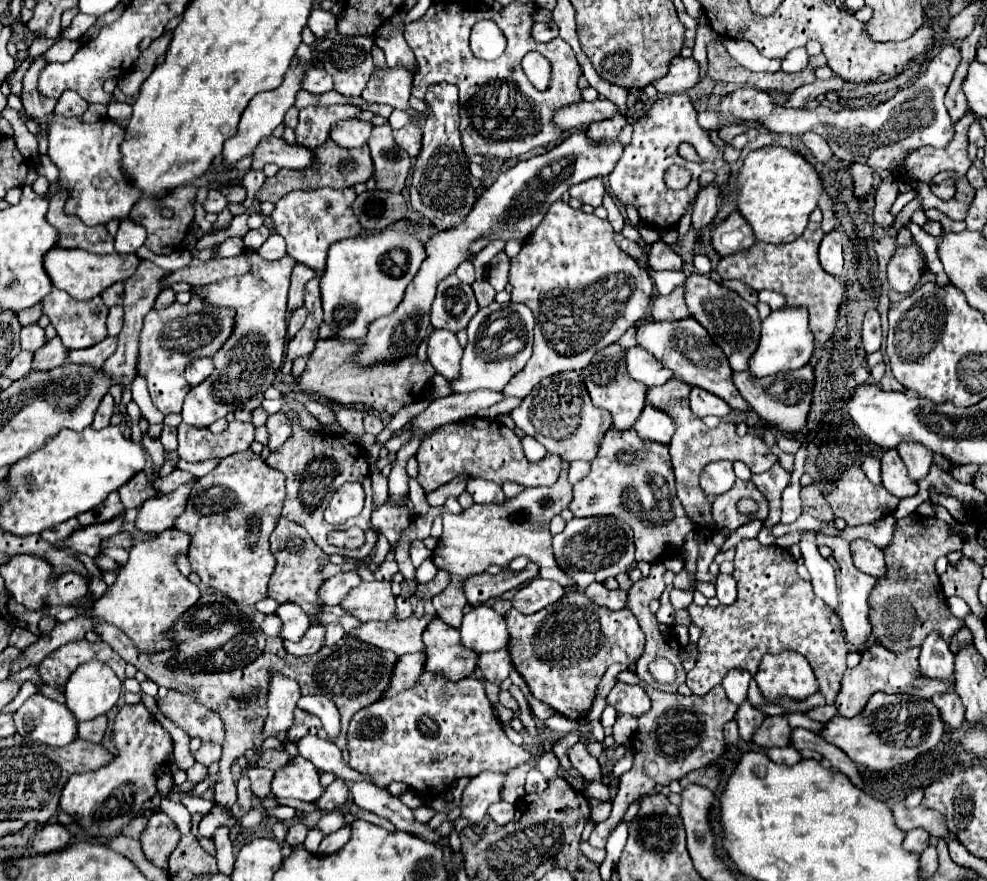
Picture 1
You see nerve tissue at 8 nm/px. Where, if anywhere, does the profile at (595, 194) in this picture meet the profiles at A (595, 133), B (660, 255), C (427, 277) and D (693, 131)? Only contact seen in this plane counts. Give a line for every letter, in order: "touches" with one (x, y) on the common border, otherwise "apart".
A: apart
B: apart
C: touches (585, 180)
D: touches (606, 185)

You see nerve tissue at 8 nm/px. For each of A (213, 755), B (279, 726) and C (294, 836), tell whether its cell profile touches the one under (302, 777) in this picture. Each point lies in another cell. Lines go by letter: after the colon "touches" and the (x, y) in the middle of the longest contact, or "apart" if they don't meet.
A: apart
B: apart
C: apart

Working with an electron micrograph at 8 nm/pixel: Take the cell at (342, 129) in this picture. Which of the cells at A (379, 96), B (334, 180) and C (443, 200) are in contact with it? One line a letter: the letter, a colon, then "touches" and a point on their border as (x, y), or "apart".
A: apart
B: touches (345, 147)
C: apart

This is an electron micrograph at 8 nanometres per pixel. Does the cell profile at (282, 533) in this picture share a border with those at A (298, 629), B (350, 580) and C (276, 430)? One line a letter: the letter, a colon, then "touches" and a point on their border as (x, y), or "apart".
A: touches (299, 607)
B: touches (318, 593)
C: apart

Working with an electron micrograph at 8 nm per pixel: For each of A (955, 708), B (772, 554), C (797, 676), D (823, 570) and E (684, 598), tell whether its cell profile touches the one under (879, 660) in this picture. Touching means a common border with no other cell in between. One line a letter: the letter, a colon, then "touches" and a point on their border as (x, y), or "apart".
A: touches (941, 692)
B: touches (840, 686)
C: apart
D: apart
E: apart

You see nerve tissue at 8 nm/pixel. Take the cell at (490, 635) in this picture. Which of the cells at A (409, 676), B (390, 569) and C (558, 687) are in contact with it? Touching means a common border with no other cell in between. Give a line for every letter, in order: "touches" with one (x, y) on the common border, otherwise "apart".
A: apart
B: apart
C: touches (507, 631)

